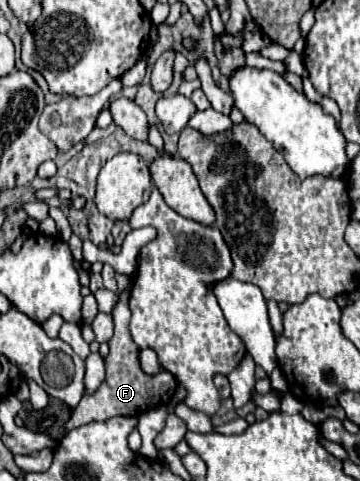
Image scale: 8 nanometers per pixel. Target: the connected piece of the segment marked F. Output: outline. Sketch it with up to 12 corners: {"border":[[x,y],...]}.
{"border":[[129,292],[111,312],[107,378],[67,430],[169,404],[171,372],[145,374],[131,340]]}

